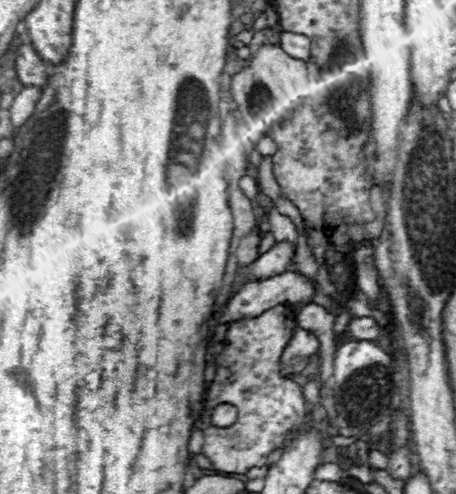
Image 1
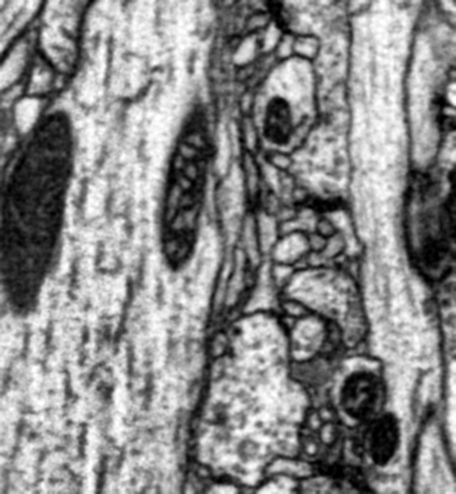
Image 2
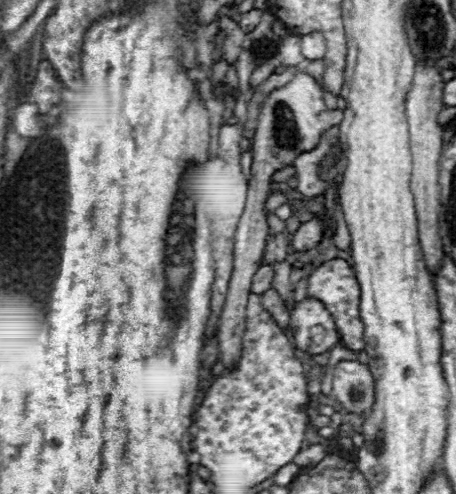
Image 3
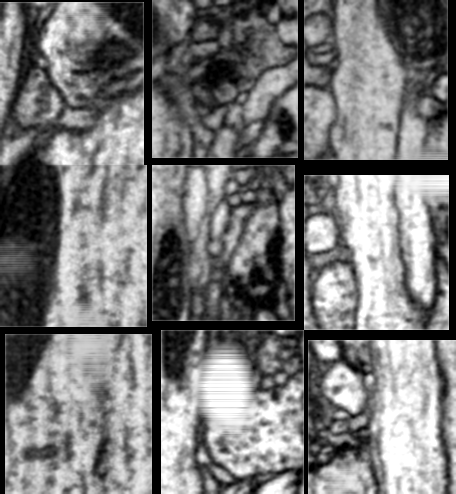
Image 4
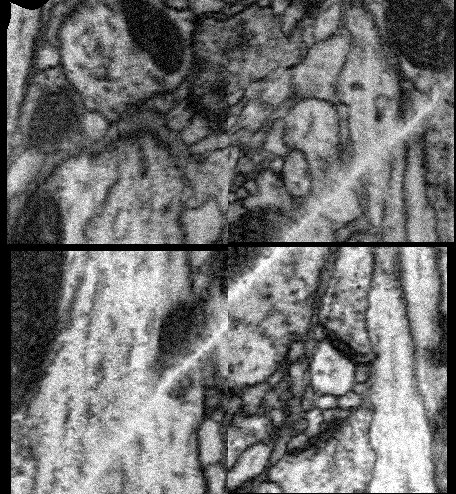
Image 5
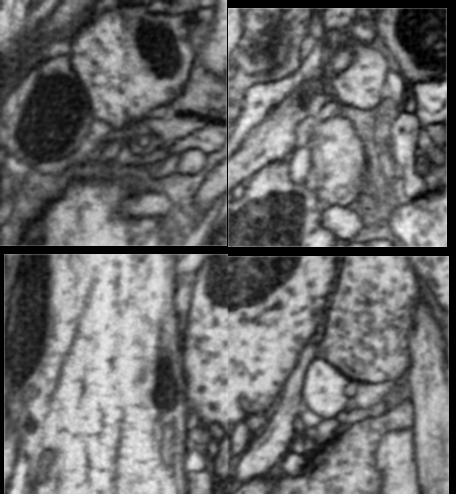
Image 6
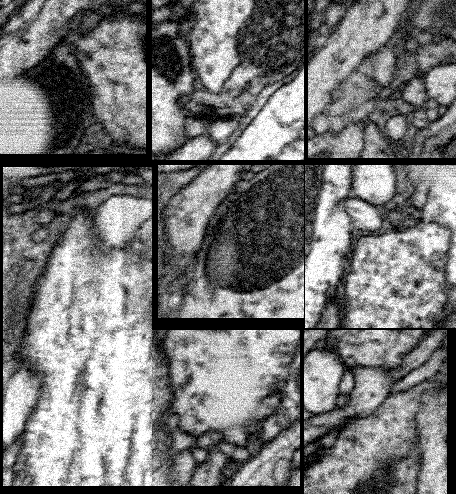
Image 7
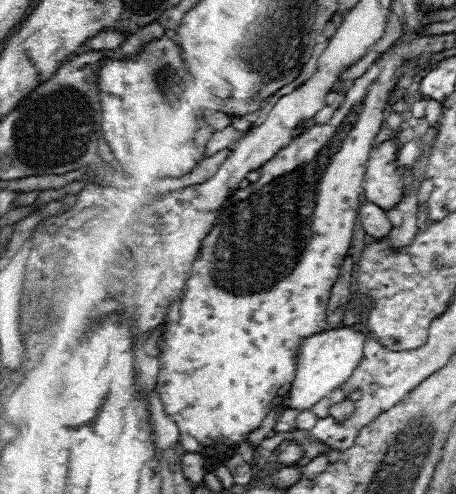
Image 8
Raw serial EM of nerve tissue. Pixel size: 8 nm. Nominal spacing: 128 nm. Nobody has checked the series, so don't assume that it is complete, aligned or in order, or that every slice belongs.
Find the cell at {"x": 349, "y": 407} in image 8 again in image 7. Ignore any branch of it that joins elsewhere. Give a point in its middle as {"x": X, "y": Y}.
{"x": 315, "y": 388}

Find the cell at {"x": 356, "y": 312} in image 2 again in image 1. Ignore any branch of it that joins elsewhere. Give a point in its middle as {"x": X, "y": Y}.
{"x": 290, "y": 288}

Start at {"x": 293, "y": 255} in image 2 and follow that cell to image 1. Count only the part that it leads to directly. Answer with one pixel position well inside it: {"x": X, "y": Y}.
{"x": 278, "y": 259}

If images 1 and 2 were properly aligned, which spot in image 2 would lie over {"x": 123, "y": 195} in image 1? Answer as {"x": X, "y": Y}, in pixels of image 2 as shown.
{"x": 127, "y": 192}

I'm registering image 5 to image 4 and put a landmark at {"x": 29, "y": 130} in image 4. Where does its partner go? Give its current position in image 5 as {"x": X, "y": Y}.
{"x": 40, "y": 131}

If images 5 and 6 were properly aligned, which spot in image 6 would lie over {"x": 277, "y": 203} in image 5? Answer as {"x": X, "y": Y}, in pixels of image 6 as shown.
{"x": 275, "y": 210}

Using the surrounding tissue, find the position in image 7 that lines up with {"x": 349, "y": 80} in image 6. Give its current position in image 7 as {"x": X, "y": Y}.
{"x": 361, "y": 66}

